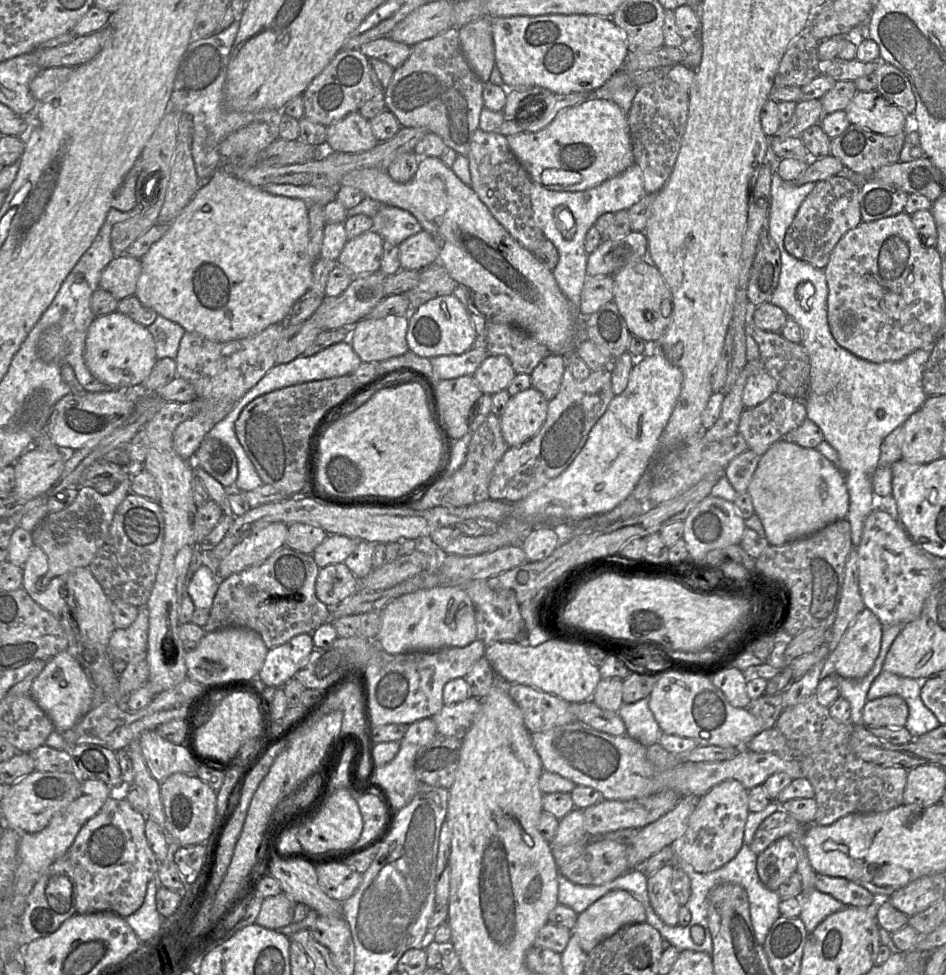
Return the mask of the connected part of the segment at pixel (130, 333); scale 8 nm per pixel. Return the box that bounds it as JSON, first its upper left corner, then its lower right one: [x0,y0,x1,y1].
[84,310,157,390]

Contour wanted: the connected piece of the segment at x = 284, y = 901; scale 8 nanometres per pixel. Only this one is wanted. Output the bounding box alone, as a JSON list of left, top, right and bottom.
[255,893,295,930]

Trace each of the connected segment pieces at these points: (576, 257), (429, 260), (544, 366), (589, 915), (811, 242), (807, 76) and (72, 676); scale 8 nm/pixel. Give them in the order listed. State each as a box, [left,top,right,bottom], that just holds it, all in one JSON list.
[[530,163,645,326],[398,230,438,270],[532,354,566,401],[572,891,646,954],[786,174,862,270],[774,31,822,88],[30,651,94,733]]

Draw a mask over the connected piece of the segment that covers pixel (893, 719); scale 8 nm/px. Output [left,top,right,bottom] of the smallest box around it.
[862,695,908,728]

